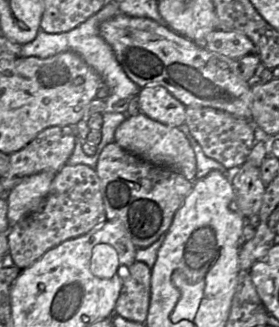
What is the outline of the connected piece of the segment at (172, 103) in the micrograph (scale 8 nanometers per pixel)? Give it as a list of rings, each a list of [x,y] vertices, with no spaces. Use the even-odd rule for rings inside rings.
[[[160,85],[143,87],[138,94],[140,110],[162,124],[180,127],[186,120],[186,106]]]

